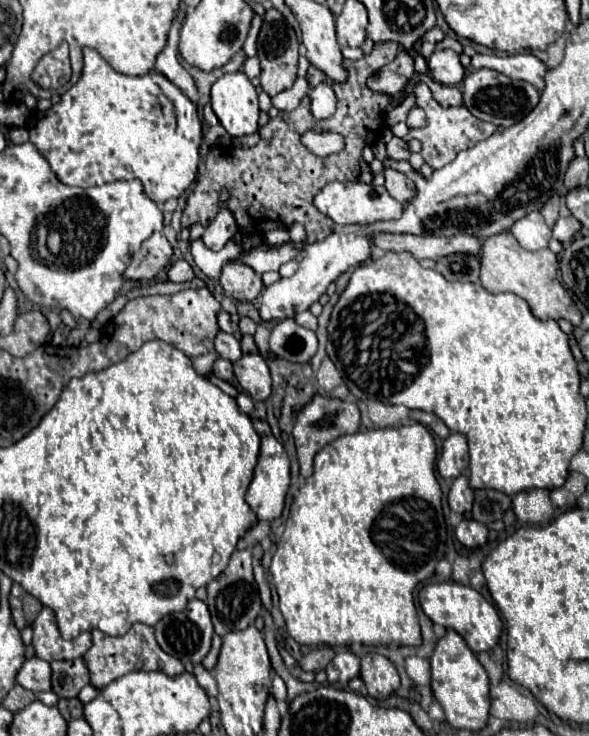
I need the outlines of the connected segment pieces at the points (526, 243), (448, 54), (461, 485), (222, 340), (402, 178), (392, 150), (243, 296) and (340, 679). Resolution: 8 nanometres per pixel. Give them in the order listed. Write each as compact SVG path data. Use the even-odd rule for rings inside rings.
M532 211L524 219L516 221L516 225L510 229L510 233L518 239L518 243L524 249L530 249L530 251L548 247L548 241L552 237L552 231L544 223L544 217L540 211Z
M452 49L434 51L428 59L428 69L432 79L442 85L460 85L464 79L464 67Z
M460 475L458 479L454 479L452 489L448 493L448 503L450 503L450 509L458 513L466 513L472 509L474 493L468 485L468 475Z
M222 331L216 337L216 351L218 351L220 357L228 359L230 363L236 363L236 359L240 359L240 355L242 355L240 341L234 335L228 335L228 333L222 333Z
M384 169L384 177L386 177L388 193L394 199L398 199L400 203L408 203L412 199L412 195L416 195L414 183L404 173L398 173L394 169Z
M392 137L392 141L386 145L386 151L392 159L400 161L400 159L408 159L410 153L408 153L408 147L406 147L406 141L400 139L400 137Z
M232 261L222 267L220 285L228 297L234 297L238 301L254 301L264 289L260 275L256 275L252 267L240 261Z
M350 651L338 653L332 659L332 663L326 667L328 683L346 685L350 679L358 677L358 673L360 673L360 659L354 653L350 653Z

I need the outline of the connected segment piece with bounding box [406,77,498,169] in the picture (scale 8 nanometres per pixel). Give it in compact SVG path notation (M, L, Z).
M412 77L410 79L410 85L412 85L412 95L416 99L414 107L420 107L424 109L426 113L426 125L420 127L420 129L412 129L406 139L418 139L422 143L422 151L420 155L424 157L424 161L432 167L432 169L440 169L444 167L446 163L454 161L454 157L458 155L458 151L462 149L468 149L472 145L476 145L478 141L482 139L488 139L498 127L492 125L492 123L484 123L480 119L476 119L466 107L442 107L436 103L436 99L432 97L430 89L426 83L418 81L418 77Z

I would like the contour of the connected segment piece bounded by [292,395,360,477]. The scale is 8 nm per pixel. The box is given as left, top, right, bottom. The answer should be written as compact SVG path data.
M316 395L298 415L296 415L296 423L294 423L294 443L296 443L296 453L298 453L298 463L300 463L300 473L304 477L312 475L312 461L314 455L326 447L328 443L332 443L334 439L348 435L348 433L356 433L360 427L360 411L356 407L356 403L346 401L346 399L330 399L330 397L320 397Z

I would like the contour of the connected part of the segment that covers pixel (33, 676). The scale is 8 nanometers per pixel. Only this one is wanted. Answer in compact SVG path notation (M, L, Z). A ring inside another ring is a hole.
M32 657L32 659L26 659L22 669L18 671L18 677L16 681L38 693L38 691L50 691L52 689L52 669L50 669L50 663L44 661L44 659L38 659L38 657Z

